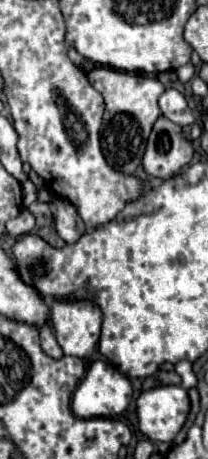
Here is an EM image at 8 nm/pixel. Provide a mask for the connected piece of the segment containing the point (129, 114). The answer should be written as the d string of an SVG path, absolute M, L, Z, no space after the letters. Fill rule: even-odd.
M105 66L93 68L87 74L87 78L105 100L105 116L103 116L103 126L101 126L103 154L115 170L121 170L123 174L135 174L137 166L141 164L145 142L151 134L151 128L155 120L161 116L157 100L163 94L165 86L153 76L119 72L119 70L105 68Z

